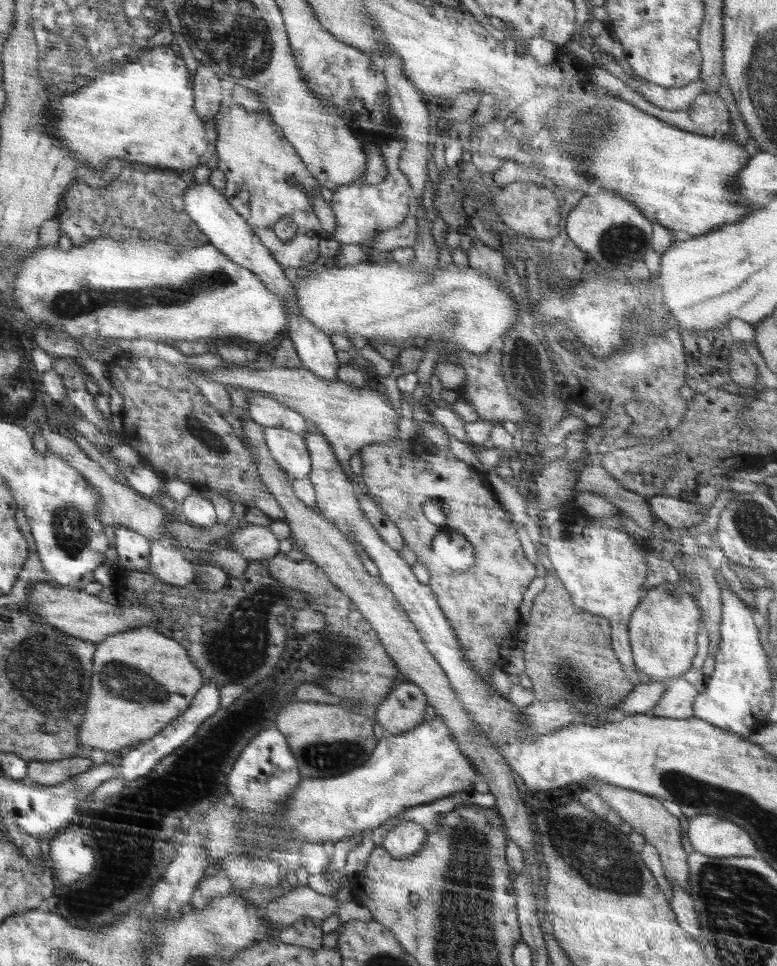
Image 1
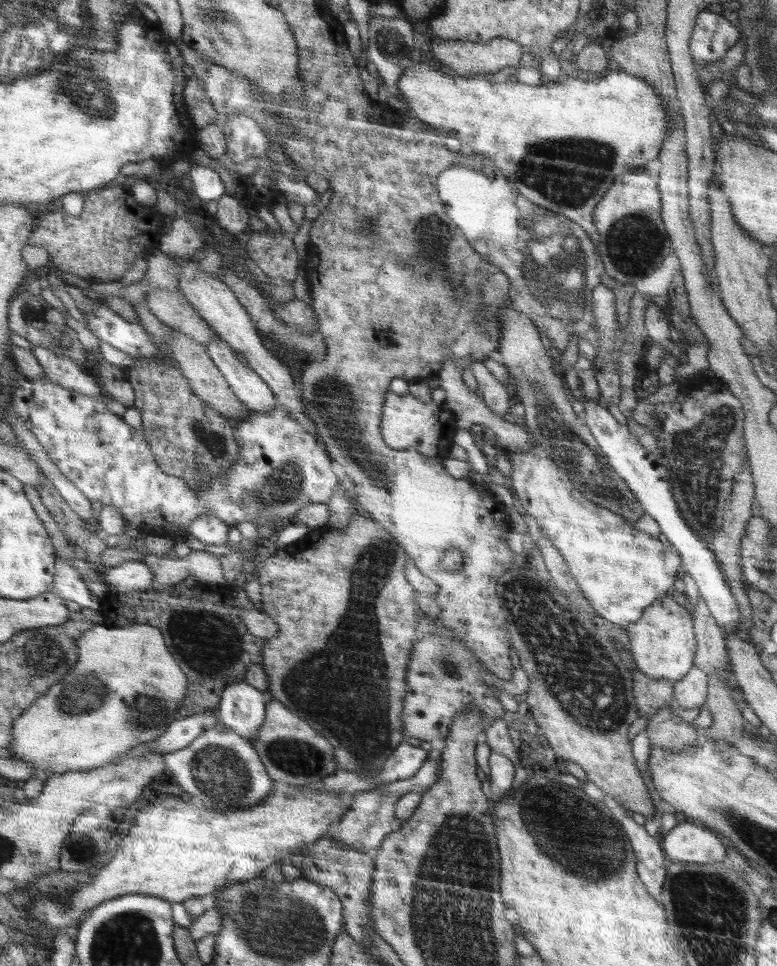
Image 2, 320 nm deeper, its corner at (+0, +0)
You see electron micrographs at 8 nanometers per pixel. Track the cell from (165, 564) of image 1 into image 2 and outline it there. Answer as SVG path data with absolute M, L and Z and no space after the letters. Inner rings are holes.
M142 560L126 561L120 566L112 566L104 574L104 582L109 590L132 592L151 586L152 571Z

